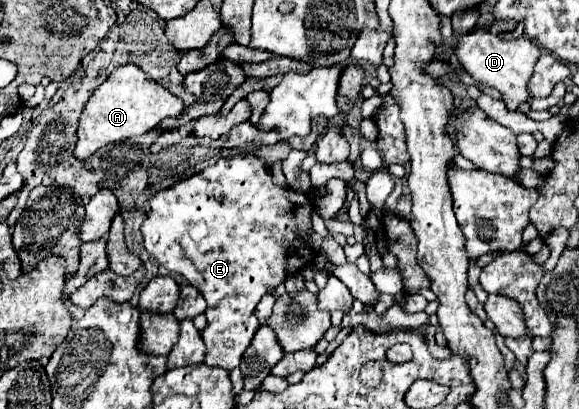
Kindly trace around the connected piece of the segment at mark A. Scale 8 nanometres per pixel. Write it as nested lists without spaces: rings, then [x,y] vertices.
[[[122,65],[92,93],[92,97],[84,105],[76,129],[78,141],[74,147],[74,157],[88,159],[92,153],[108,143],[144,135],[162,119],[178,117],[182,109],[182,101],[160,87],[156,81],[148,79],[142,69],[138,69],[136,65]]]

